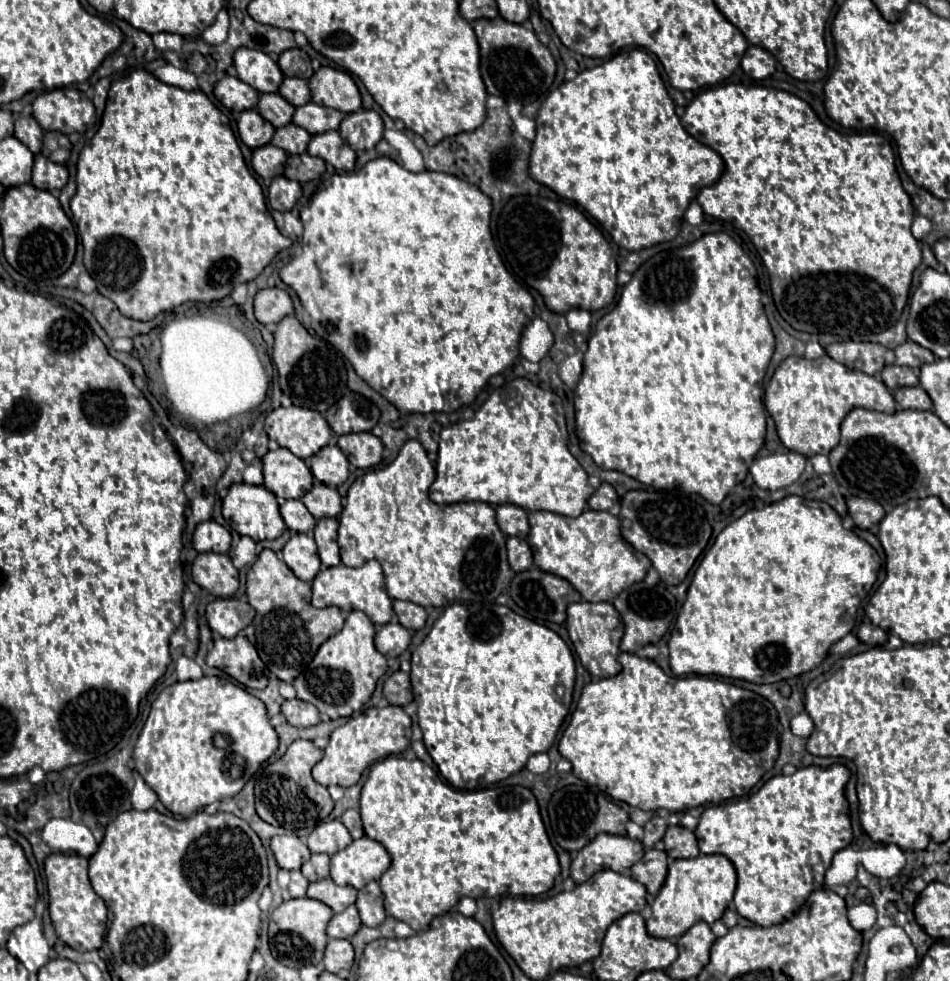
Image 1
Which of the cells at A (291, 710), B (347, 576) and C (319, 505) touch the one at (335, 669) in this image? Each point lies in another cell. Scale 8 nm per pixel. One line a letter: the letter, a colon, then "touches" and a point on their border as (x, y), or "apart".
A: touches (308, 702)
B: touches (365, 614)
C: apart

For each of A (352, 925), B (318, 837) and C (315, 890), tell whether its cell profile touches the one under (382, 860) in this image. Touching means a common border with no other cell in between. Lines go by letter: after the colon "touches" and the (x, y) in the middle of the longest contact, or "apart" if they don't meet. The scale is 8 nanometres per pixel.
A: apart
B: touches (342, 848)
C: touches (342, 885)

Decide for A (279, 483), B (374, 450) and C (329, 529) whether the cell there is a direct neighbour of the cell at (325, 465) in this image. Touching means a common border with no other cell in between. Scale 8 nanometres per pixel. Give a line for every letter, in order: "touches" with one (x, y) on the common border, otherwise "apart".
A: touches (309, 470)
B: touches (343, 453)
C: apart

